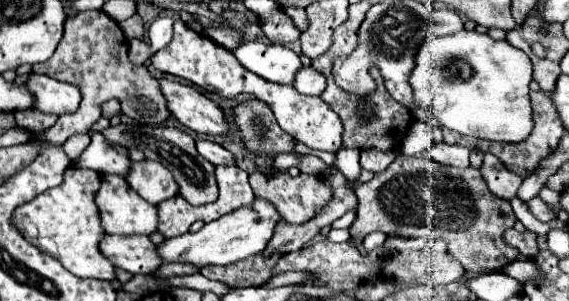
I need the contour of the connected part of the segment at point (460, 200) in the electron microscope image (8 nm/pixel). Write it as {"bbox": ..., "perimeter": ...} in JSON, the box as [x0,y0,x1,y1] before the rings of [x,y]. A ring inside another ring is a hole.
{"bbox":[348,155,518,271],"perimeter":[[[398,155],[384,173],[376,173],[374,179],[368,183],[358,183],[354,193],[358,197],[356,219],[348,227],[352,245],[354,245],[354,241],[362,243],[364,237],[372,231],[382,231],[388,237],[392,237],[392,235],[428,237],[428,239],[438,237],[438,239],[446,241],[448,253],[454,259],[458,259],[466,271],[482,271],[482,269],[502,271],[504,265],[516,261],[516,257],[518,257],[518,251],[508,247],[502,241],[504,229],[508,229],[516,223],[516,215],[514,215],[508,201],[504,201],[504,199],[500,199],[488,191],[480,171],[476,171],[476,169],[458,171],[454,167],[434,163],[432,159],[426,159],[426,157]]]}

